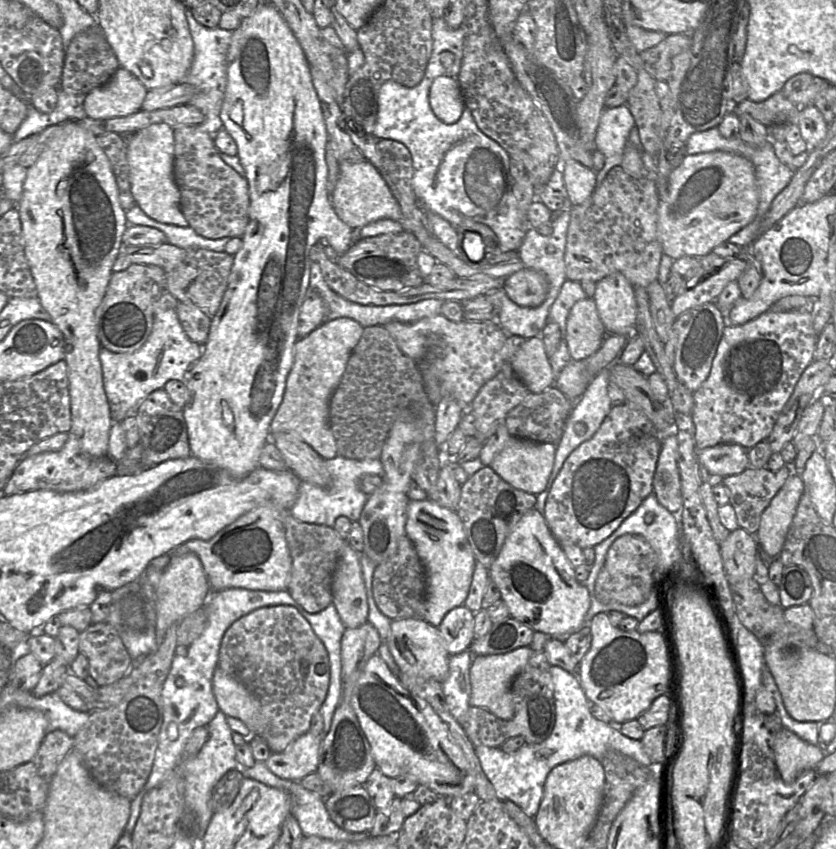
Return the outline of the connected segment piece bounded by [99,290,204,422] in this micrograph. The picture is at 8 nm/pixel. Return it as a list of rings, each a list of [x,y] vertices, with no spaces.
[[[164,290],[154,304],[152,331],[145,344],[133,353],[114,353],[100,348],[103,385],[113,422],[131,416],[153,391],[163,389],[169,380],[186,381],[192,366],[201,358],[204,346],[189,339],[177,315],[179,301]]]

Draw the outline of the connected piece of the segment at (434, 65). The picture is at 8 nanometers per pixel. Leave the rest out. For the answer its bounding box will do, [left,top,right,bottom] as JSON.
[373,18,530,252]

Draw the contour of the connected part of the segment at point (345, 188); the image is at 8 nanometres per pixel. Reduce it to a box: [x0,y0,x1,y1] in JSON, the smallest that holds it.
[330,159,406,230]

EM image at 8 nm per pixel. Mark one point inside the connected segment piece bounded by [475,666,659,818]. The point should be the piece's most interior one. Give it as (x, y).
(519, 776)

